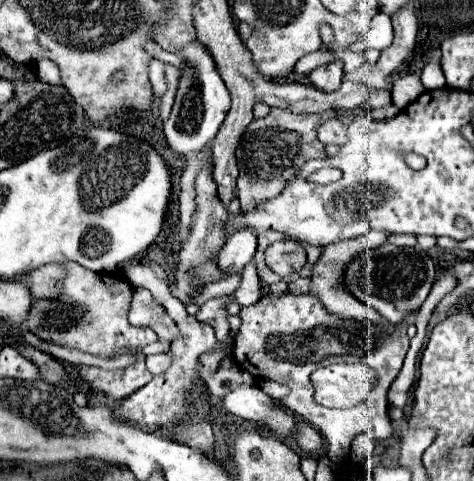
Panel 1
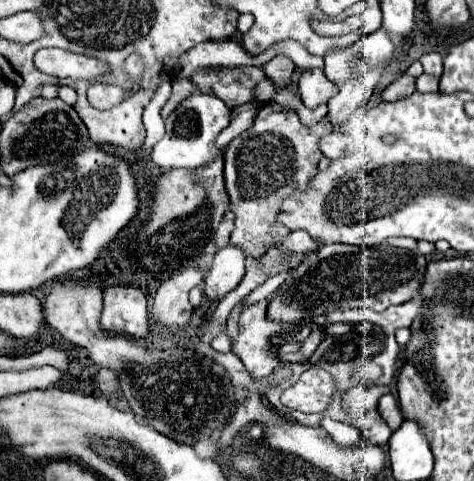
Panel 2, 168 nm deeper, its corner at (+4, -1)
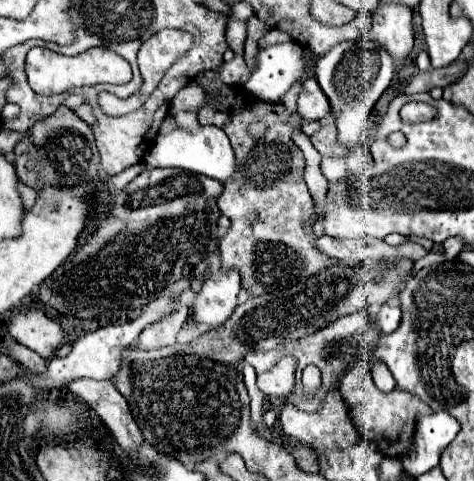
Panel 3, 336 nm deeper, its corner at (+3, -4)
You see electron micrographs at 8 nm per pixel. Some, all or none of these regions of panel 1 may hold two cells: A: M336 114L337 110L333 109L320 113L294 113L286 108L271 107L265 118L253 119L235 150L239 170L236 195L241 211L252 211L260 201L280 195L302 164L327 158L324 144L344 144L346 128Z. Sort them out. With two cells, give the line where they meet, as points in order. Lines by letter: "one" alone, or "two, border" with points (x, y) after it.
A: two, border (335, 117), (326, 119), (316, 129), (317, 138), (324, 143)

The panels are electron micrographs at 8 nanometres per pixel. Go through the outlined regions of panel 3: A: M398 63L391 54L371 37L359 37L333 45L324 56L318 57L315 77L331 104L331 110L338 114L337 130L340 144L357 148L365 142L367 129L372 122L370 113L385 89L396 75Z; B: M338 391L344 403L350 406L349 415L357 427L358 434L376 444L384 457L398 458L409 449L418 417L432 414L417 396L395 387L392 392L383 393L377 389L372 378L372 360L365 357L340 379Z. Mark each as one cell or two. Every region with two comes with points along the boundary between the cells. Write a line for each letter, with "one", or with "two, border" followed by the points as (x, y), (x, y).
A: one
B: one

